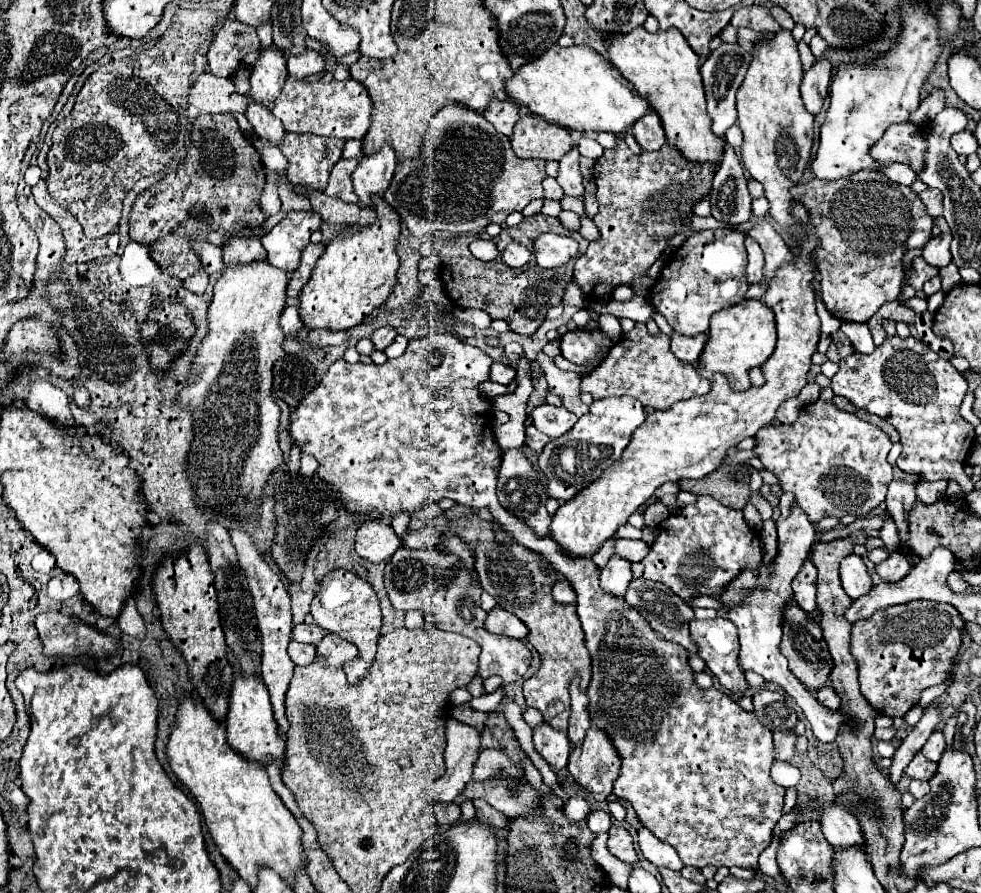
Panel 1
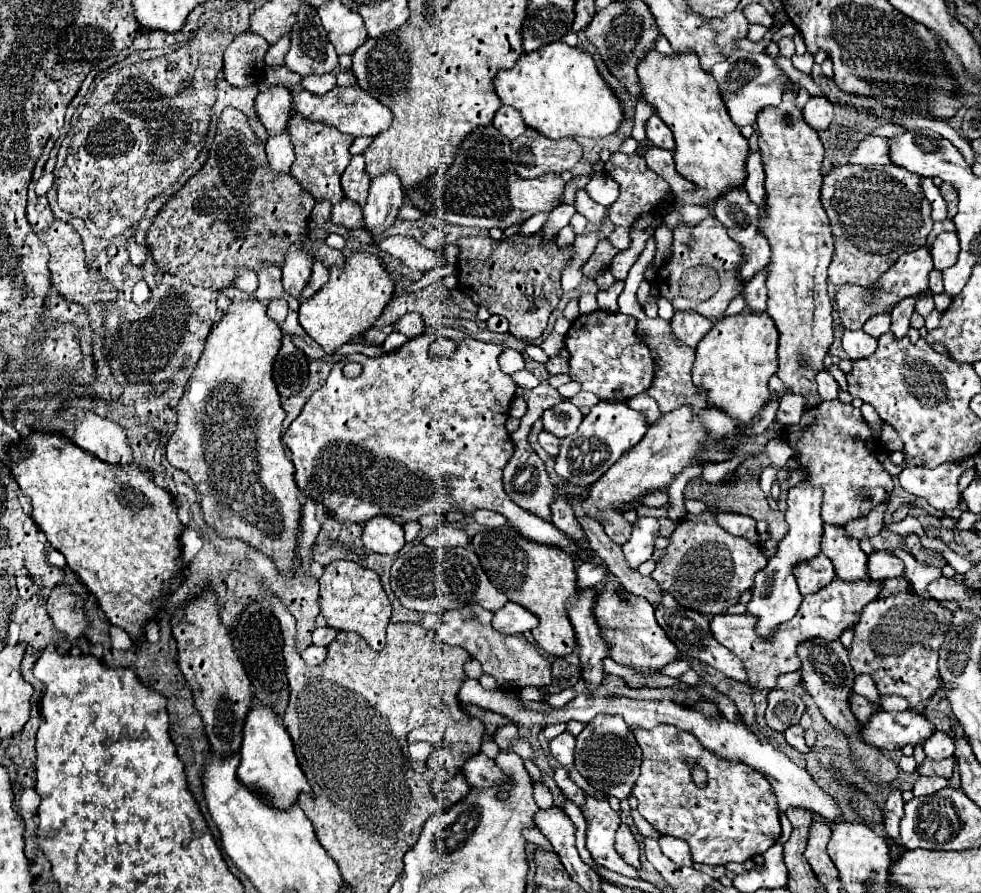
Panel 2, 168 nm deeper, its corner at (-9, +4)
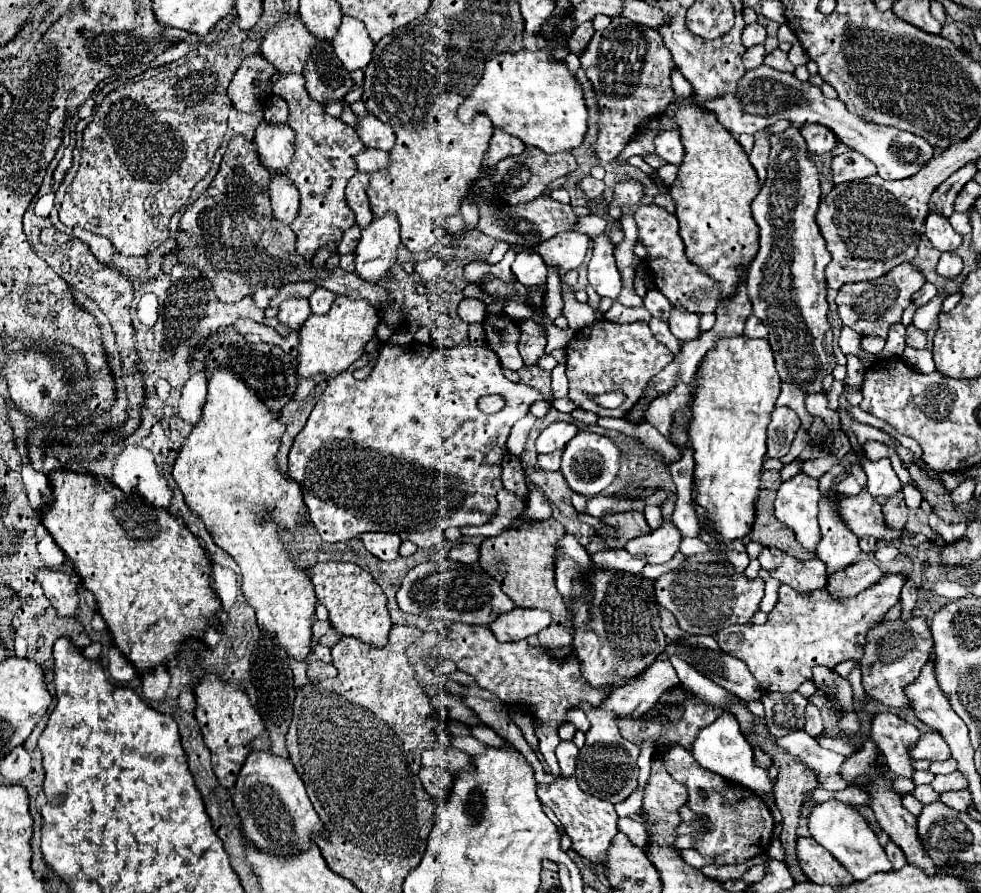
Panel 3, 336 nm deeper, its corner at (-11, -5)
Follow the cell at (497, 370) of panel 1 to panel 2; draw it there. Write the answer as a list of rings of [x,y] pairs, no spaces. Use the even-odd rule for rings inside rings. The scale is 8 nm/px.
[[[504,348],[502,354],[500,354],[500,358],[498,358],[498,364],[500,364],[500,368],[502,368],[504,374],[514,374],[514,372],[518,372],[518,370],[524,368],[524,358],[522,358],[520,352]]]

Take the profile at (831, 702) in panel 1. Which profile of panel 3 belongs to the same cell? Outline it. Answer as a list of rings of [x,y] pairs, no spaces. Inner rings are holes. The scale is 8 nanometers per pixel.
[[[876,713],[870,719],[870,739],[878,745],[894,775],[912,777],[914,769],[912,759],[908,757],[908,747],[914,745],[918,737],[920,731],[894,713]]]

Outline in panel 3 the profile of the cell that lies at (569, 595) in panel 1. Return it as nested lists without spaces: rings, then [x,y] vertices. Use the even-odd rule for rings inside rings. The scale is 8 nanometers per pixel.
[[[610,549],[610,551],[600,551],[600,553],[596,551],[592,553],[592,561],[598,569],[614,569],[614,571],[624,571],[624,573],[640,573],[642,567],[646,565],[644,559],[634,559],[624,549]]]

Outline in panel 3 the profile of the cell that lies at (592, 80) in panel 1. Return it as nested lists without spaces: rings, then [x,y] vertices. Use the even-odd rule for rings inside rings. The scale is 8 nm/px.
[[[548,49],[540,51],[516,51],[516,53],[502,53],[494,59],[486,61],[486,69],[478,85],[472,89],[472,93],[466,97],[466,101],[458,109],[460,121],[470,121],[472,115],[480,111],[490,117],[494,127],[502,127],[510,135],[522,139],[526,145],[538,147],[544,153],[560,153],[560,151],[572,151],[584,143],[584,137],[588,133],[588,107],[584,99],[584,89],[576,75],[570,73],[564,61],[552,59]]]

